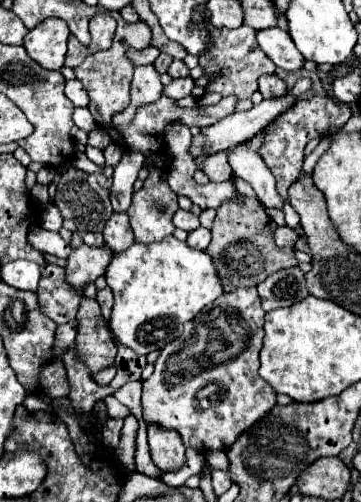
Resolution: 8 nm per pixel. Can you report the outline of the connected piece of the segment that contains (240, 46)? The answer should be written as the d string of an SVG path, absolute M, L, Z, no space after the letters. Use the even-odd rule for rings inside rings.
M242 25L240 29L214 29L210 27L210 35L214 37L214 49L210 49L210 53L204 53L200 57L200 65L206 69L206 73L222 73L220 77L216 77L206 91L216 91L220 95L236 95L238 99L246 99L252 97L252 93L258 89L258 77L264 73L274 73L276 65L266 57L266 53L262 53L262 49L258 49L256 37L254 37L254 29Z

